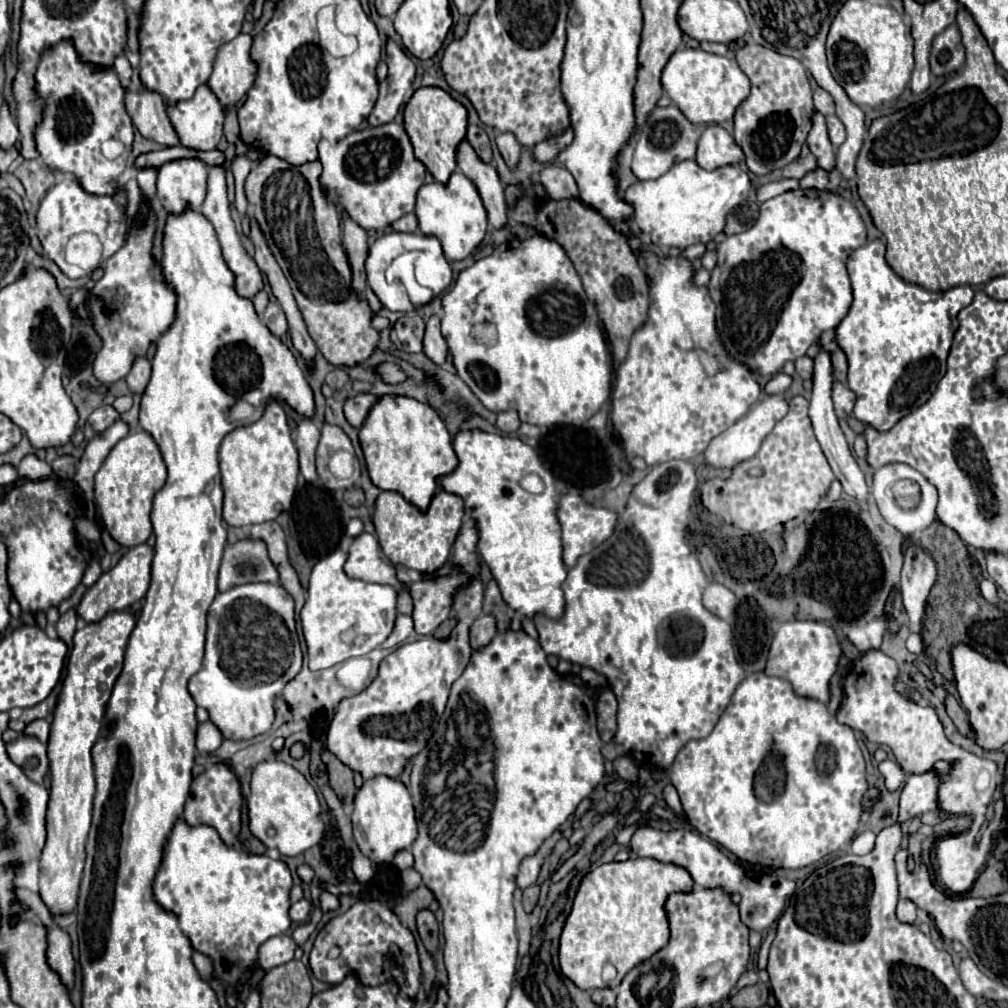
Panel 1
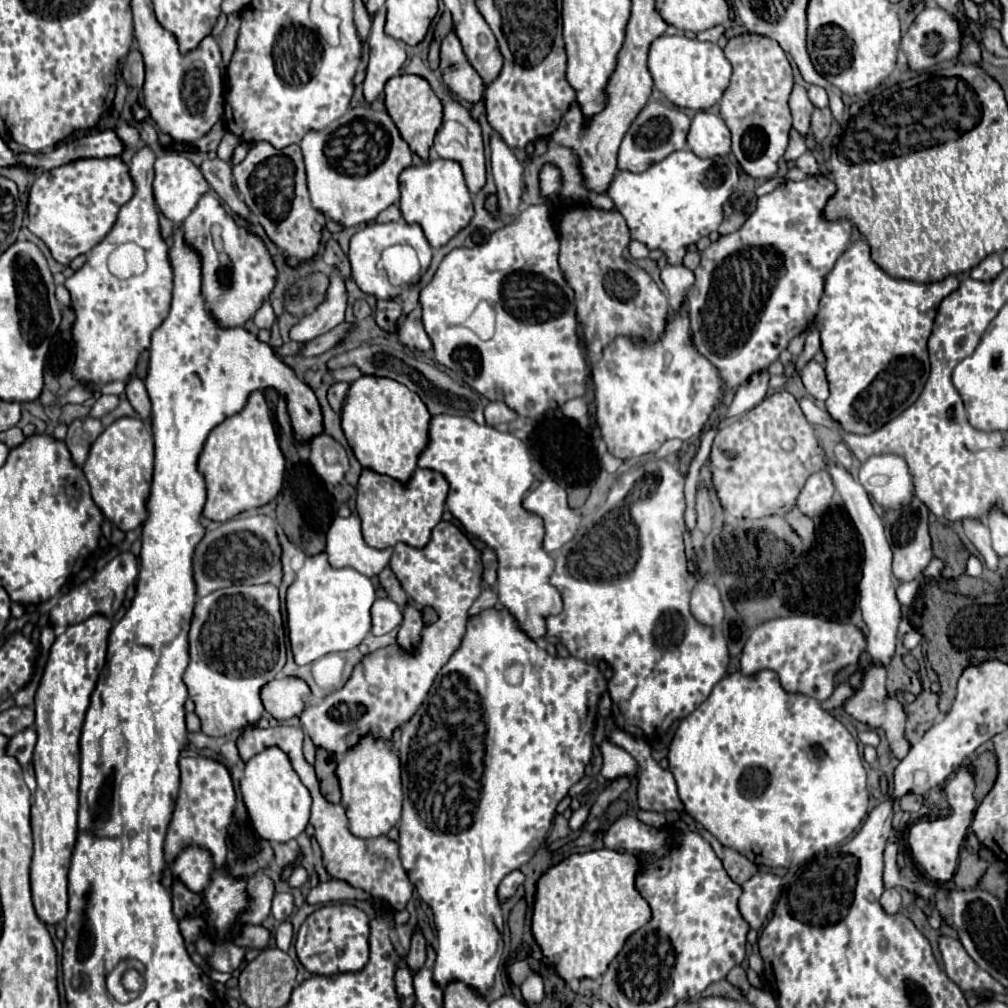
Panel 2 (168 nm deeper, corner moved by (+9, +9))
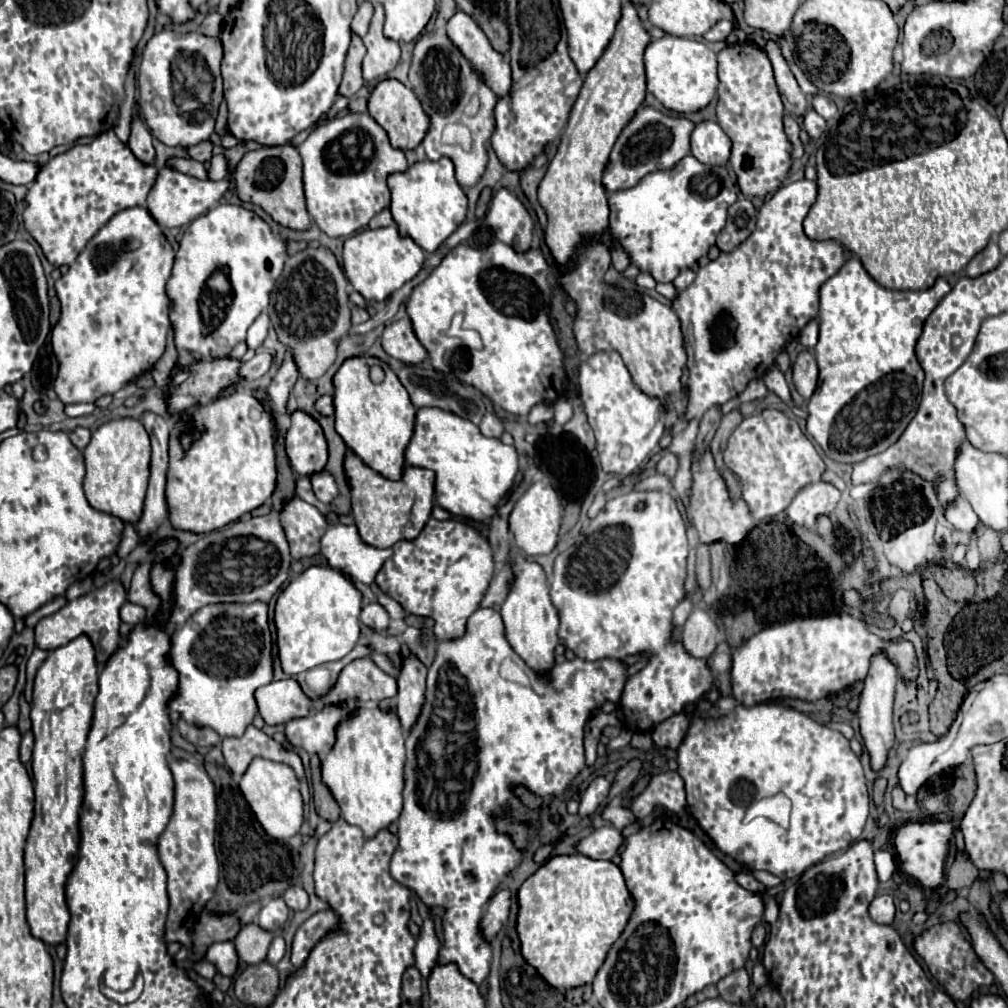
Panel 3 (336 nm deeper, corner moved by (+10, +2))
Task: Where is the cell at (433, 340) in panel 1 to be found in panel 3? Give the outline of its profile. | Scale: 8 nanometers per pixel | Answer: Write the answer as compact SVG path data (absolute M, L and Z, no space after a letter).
M409 317L389 323L381 335L381 341L383 341L385 353L389 353L391 357L407 365L417 365L427 357L427 351L423 349L423 345L413 333Z

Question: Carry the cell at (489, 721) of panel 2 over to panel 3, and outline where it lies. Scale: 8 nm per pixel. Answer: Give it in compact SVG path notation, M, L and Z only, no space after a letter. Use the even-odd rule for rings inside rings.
M477 609L469 621L467 621L467 629L463 633L463 637L457 637L457 639L451 639L451 641L439 641L437 645L437 655L435 655L435 661L433 665L429 667L427 671L427 701L423 705L423 711L415 723L415 727L411 729L411 733L407 735L405 739L405 749L407 749L407 765L405 765L405 789L403 789L403 811L399 815L399 845L391 857L391 877L397 879L399 883L403 883L405 887L409 887L411 891L415 891L421 901L429 907L445 907L445 915L443 915L443 935L445 935L445 943L443 943L443 949L439 953L439 963L457 963L459 965L459 971L471 979L473 983L483 983L489 975L489 969L491 969L491 947L485 943L485 939L481 937L479 933L479 921L481 921L481 915L483 915L483 907L485 903L489 901L491 893L501 885L501 881L507 877L509 871L513 871L515 867L519 867L521 859L523 859L523 853L519 849L515 849L513 841L509 839L509 835L499 835L497 829L495 829L495 823L493 823L493 813L499 815L499 807L505 811L505 813L511 813L513 817L521 819L521 821L531 821L531 817L527 815L527 807L513 795L511 791L511 785L513 783L519 783L523 787L527 787L529 791L537 793L545 805L549 803L551 797L555 795L561 795L565 791L565 787L575 779L575 775L585 767L585 751L583 751L583 729L585 729L585 723L587 719L597 711L601 709L601 705L605 701L613 701L613 703L619 703L621 701L621 693L623 693L623 685L627 681L627 665L619 659L599 659L599 661L585 661L585 659L571 659L571 661L565 661L565 663L557 663L553 665L551 669L551 677L547 679L541 679L535 671L531 671L523 659L511 649L511 645L507 643L505 639L505 627L503 627L503 621L501 621L501 615L499 611L495 609ZM505 659L511 659L516 666L518 666L525 675L520 682L512 682L504 679L500 674L500 668L502 662Z

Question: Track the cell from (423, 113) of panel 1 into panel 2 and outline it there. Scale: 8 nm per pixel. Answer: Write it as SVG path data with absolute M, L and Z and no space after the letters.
M412 74L394 76L386 84L386 102L384 104L386 104L390 118L398 126L400 136L408 142L410 150L414 154L418 154L424 162L428 162L428 152L430 152L434 136L442 124L442 102L434 94L430 84L424 78L412 76Z

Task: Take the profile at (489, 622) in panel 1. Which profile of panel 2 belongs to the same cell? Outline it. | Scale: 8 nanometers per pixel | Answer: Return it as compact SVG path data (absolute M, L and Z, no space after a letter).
M484 588L482 590L482 594L476 598L476 602L472 604L472 608L470 608L470 616L472 614L480 614L480 612L484 612L484 610L490 610L490 608L494 608L494 604L498 602L498 596L496 596L496 592L492 592L490 588Z

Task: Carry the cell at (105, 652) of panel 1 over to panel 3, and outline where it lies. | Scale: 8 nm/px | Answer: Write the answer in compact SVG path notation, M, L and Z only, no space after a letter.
M81 635L49 653L35 677L31 721L35 733L33 779L35 817L25 849L27 923L31 935L45 945L59 945L67 937L69 907L65 885L79 853L79 813L83 801L83 747L91 729L93 701L97 697L97 661L91 641Z

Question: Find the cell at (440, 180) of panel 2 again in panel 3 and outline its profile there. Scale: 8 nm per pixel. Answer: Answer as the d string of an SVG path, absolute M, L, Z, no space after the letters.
M447 157L437 161L417 161L407 171L391 173L387 177L387 185L391 191L389 209L401 237L411 237L427 253L435 253L437 247L465 221L467 197L459 187L453 163Z

